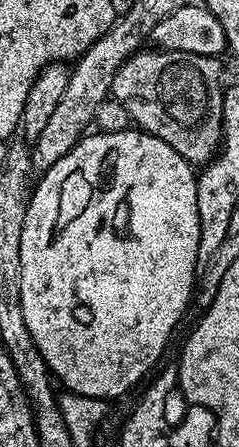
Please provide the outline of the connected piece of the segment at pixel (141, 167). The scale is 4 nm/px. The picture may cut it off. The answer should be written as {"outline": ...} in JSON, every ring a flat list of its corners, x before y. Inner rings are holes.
{"outline":[[128,126,122,132,100,130,96,136,91,135,84,135,79,145,69,150,69,154,61,158,61,162,42,173,30,193,25,226,21,230,21,314,25,314,25,326,29,326,29,334,41,358,46,362,48,372,58,383,60,380,64,384,63,388,68,393,113,402,118,396,125,395,130,388,138,389,148,379,149,373,160,363,158,360,162,358,179,319,186,314,187,307,193,304,193,293,197,288,197,269,201,264,197,172,186,158,177,154,173,146,169,146,169,142,138,127]]}

